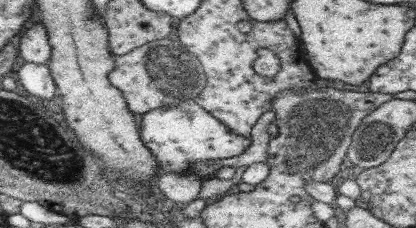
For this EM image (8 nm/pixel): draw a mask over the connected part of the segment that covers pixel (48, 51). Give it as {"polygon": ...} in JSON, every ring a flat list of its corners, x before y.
{"polygon":[[44,21,28,29,20,42,21,55,26,62,50,63,54,54,54,45,50,43,50,31]]}

